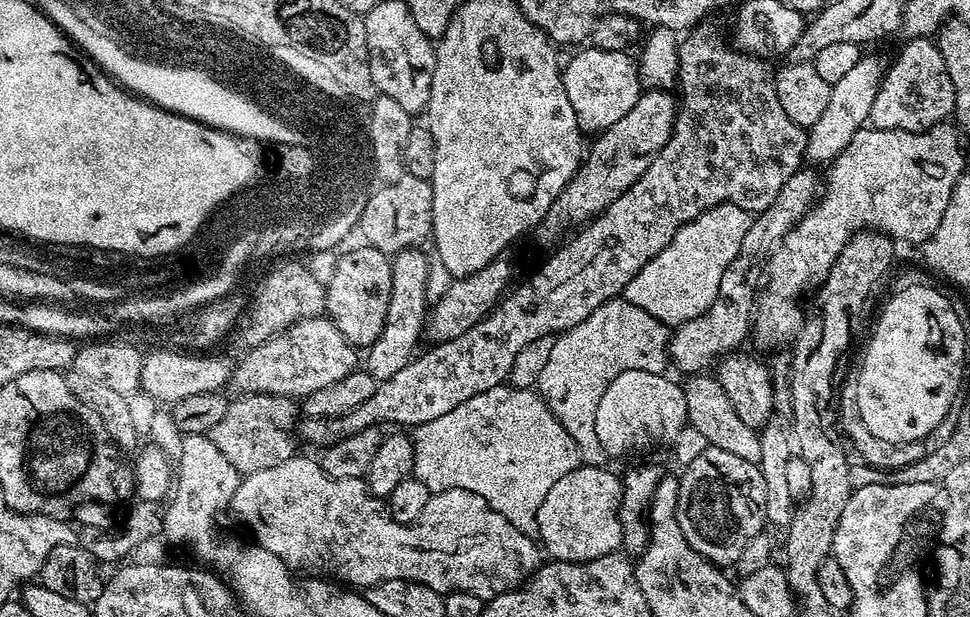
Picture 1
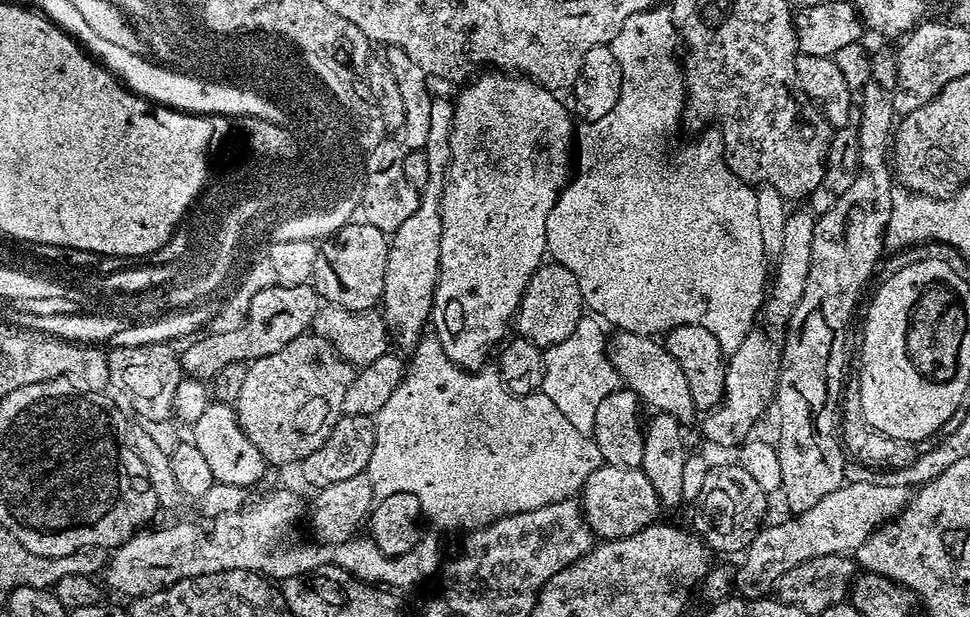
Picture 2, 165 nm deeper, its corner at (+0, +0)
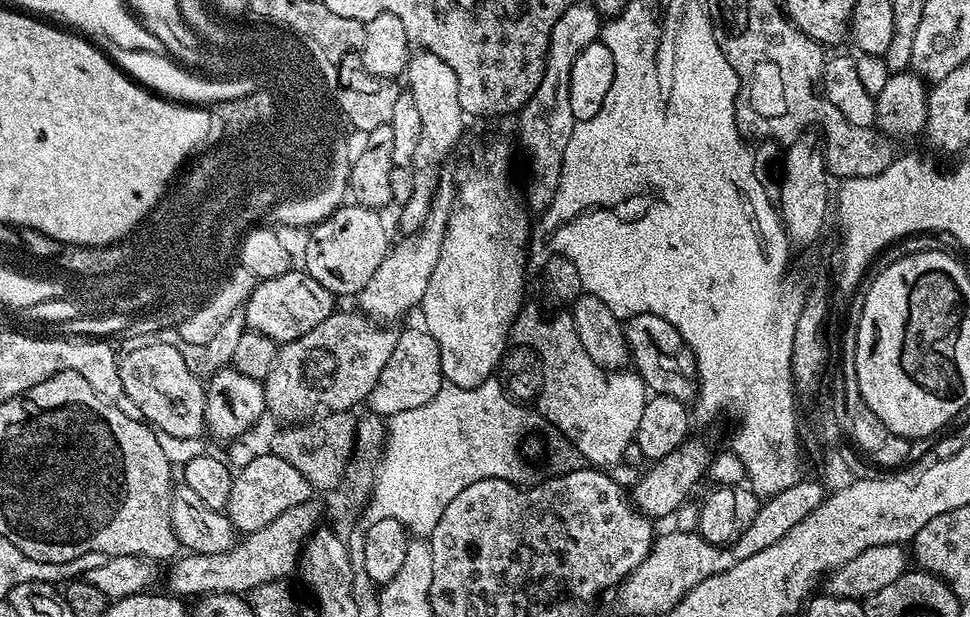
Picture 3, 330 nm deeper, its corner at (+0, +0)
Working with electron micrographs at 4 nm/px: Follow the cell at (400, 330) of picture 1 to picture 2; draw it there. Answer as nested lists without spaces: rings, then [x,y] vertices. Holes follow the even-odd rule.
[[[440,94],[433,95],[430,102],[430,138],[426,138],[426,146],[422,151],[429,162],[430,174],[426,178],[426,186],[419,189],[420,201],[418,210],[398,226],[398,230],[391,233],[388,245],[388,257],[386,258],[386,278],[384,279],[384,295],[382,297],[382,315],[384,325],[388,328],[391,343],[405,350],[416,347],[420,337],[425,335],[430,324],[432,303],[434,302],[434,290],[440,277],[440,243],[442,242],[442,218],[440,217],[440,199],[444,193],[446,177],[448,175],[448,162],[450,154],[450,130],[454,122],[454,104]]]

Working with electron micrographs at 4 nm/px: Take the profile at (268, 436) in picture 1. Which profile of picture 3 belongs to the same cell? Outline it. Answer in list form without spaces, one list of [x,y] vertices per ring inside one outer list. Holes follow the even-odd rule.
[[[333,310],[326,319],[318,322],[318,326],[314,326],[314,330],[302,334],[302,338],[279,345],[270,374],[262,382],[264,407],[269,417],[277,416],[285,425],[298,424],[323,412],[346,412],[355,409],[355,404],[363,405],[367,401],[370,390],[374,390],[374,382],[378,382],[378,374],[382,374],[382,366],[386,366],[390,354],[394,354],[397,333],[388,329],[391,327],[369,320],[359,310],[340,311]]]

